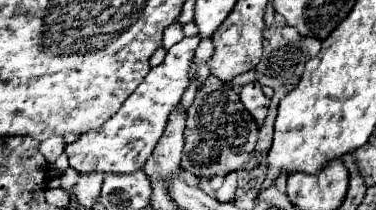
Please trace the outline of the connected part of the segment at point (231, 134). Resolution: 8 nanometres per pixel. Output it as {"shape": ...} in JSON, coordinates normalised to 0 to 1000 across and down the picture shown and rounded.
{"shape":[[[537,414],[521,443],[516,490],[500,519],[500,576],[489,624],[489,719],[484,719],[484,814],[521,843],[564,852],[574,833],[606,833],[644,805],[665,757],[686,662],[686,605],[676,595],[665,538],[654,538],[633,443],[617,414],[590,414],[537,471]]]}

